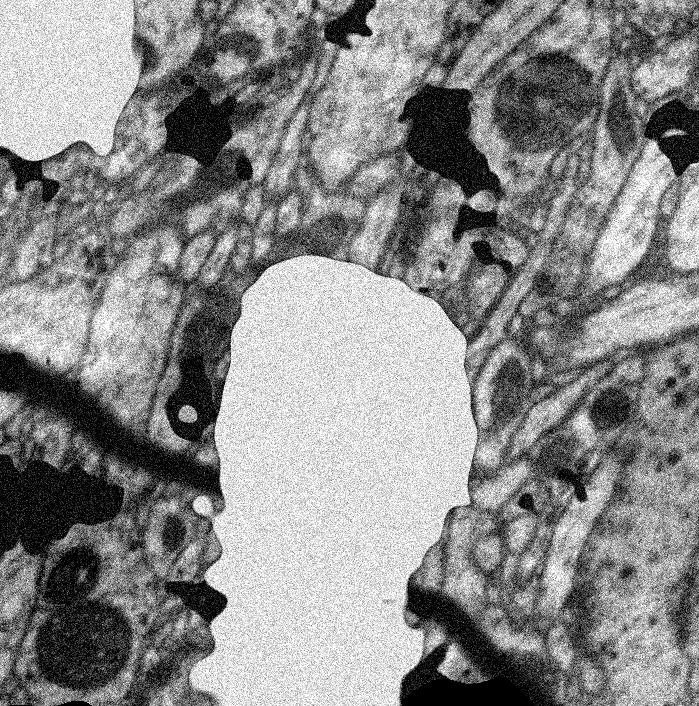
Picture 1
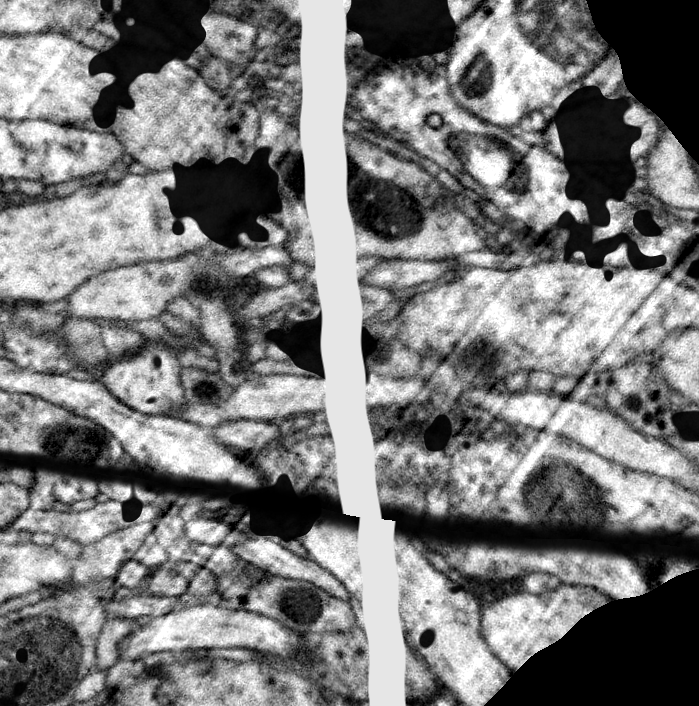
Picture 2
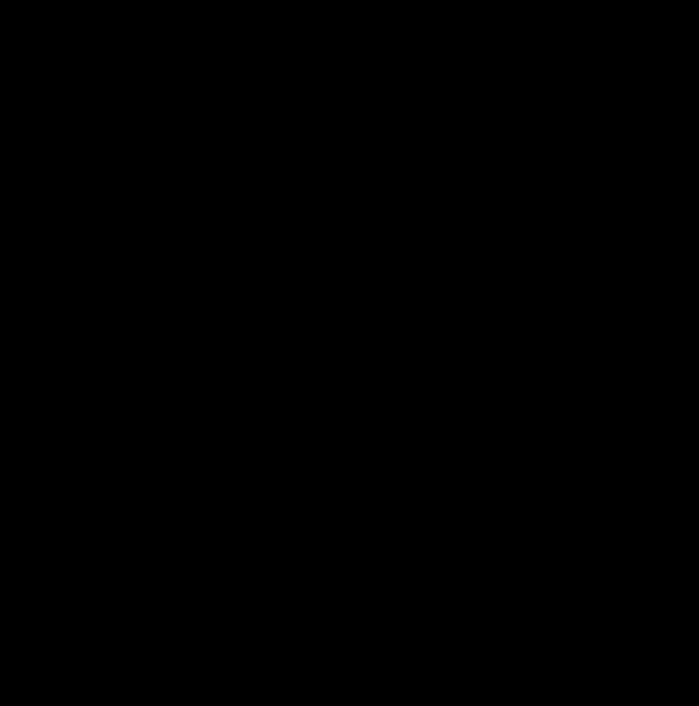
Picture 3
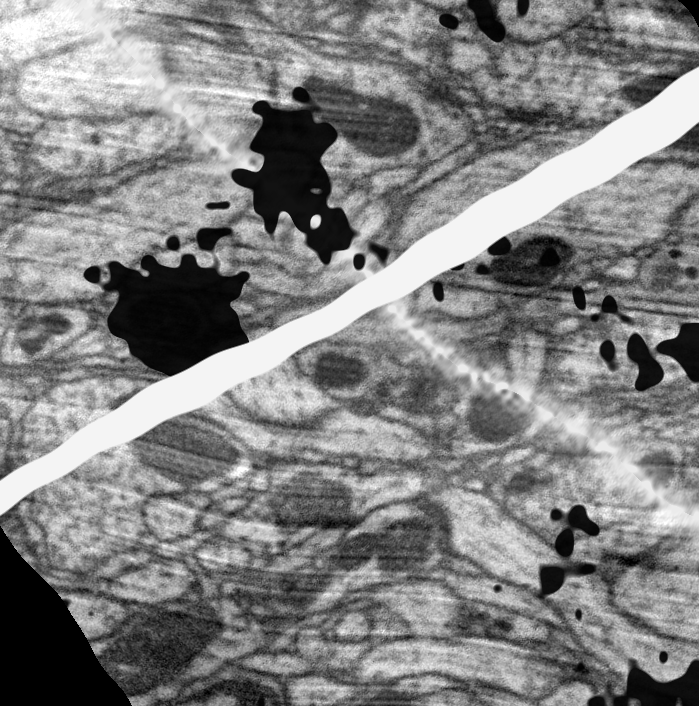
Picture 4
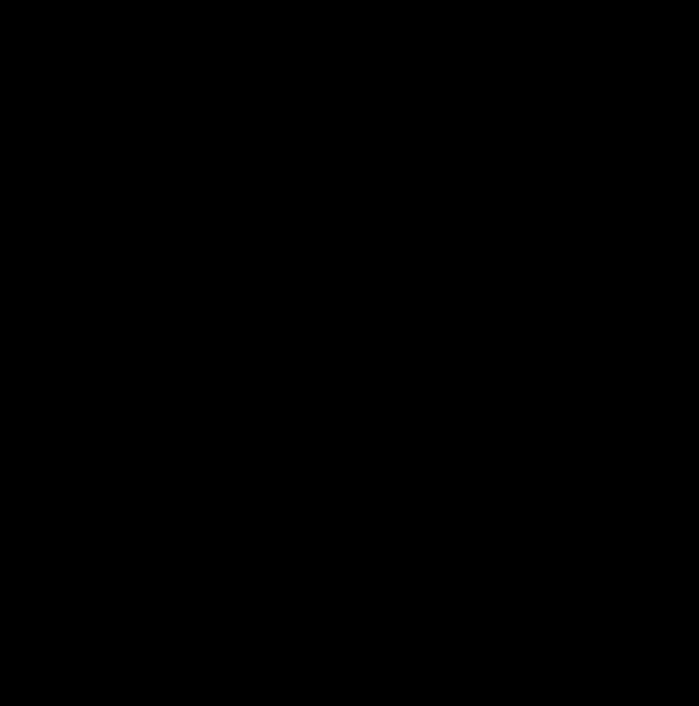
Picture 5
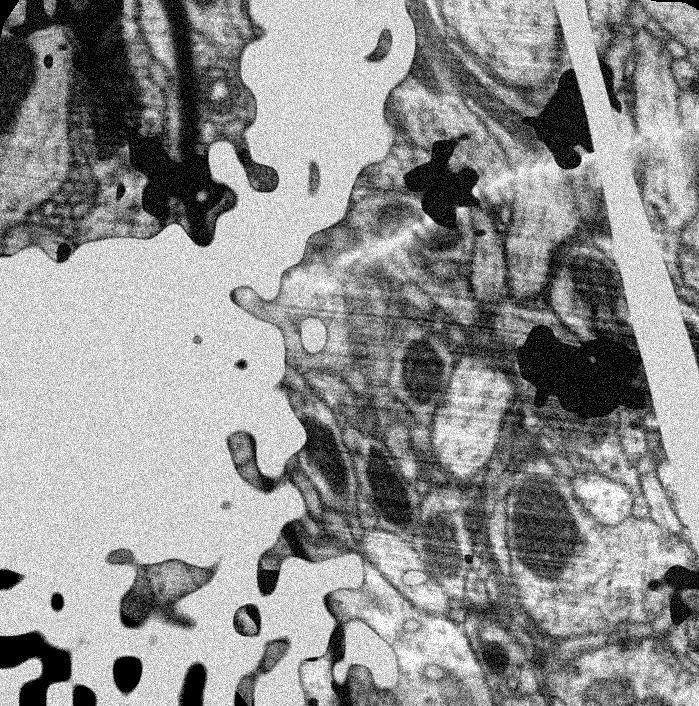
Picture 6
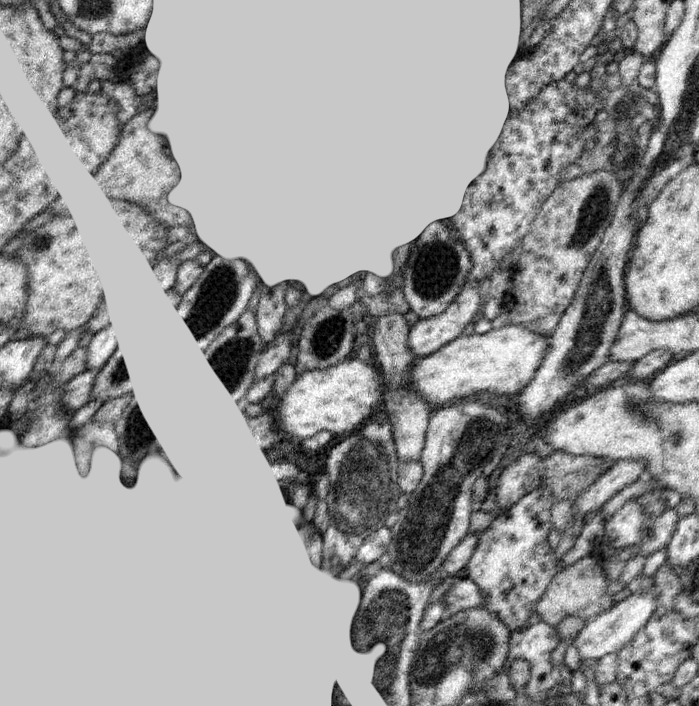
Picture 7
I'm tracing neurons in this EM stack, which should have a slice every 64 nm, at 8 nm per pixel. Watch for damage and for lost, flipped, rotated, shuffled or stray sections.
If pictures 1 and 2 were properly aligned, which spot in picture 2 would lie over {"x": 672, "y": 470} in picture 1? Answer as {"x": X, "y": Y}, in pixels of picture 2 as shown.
{"x": 271, "y": 694}

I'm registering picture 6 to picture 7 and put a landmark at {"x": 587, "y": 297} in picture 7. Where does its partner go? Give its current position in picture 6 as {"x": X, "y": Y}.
{"x": 500, "y": 126}

